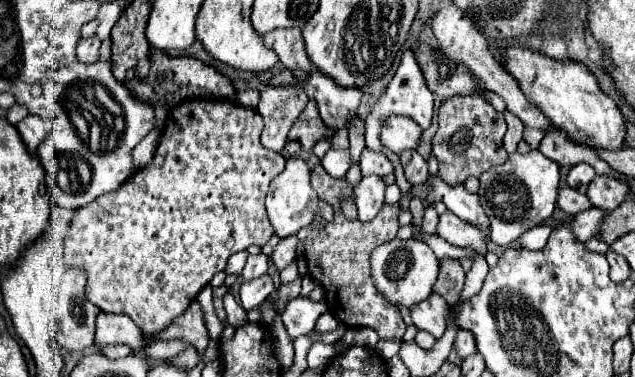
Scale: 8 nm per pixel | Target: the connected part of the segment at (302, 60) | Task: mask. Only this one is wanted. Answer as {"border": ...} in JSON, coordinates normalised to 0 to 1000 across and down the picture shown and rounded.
{"border":[[[446,74],[446,80],[430,80],[414,95],[414,111],[420,127],[433,133],[439,149],[443,170],[455,186],[477,186],[490,191],[493,175],[483,164],[480,143],[480,117],[471,74]]]}

